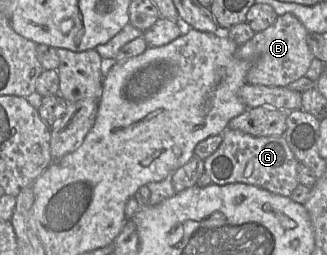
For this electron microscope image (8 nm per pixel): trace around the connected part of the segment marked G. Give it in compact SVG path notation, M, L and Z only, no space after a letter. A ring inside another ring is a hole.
M226 128L219 147L204 159L204 174L218 185L245 183L261 187L275 194L290 196L300 183L299 162L282 136L255 137Z

